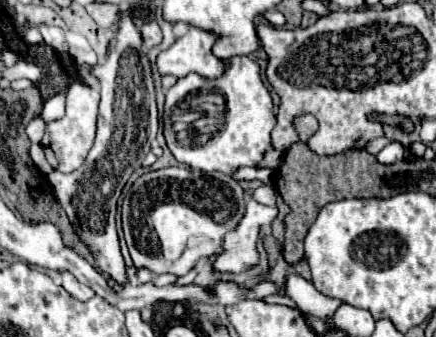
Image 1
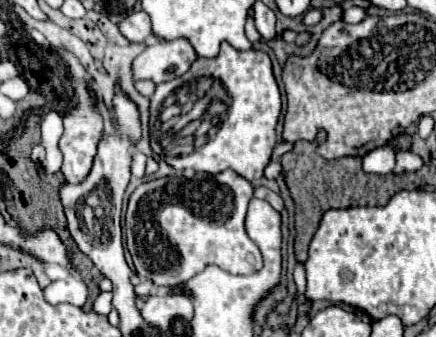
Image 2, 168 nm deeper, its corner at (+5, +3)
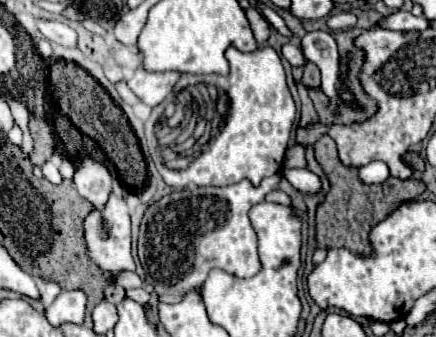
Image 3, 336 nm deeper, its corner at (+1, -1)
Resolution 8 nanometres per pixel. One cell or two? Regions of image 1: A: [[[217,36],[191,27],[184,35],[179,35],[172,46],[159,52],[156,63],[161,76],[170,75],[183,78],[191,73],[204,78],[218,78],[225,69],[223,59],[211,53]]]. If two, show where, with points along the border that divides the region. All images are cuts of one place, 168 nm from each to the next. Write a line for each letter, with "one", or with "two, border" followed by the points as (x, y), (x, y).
A: one

